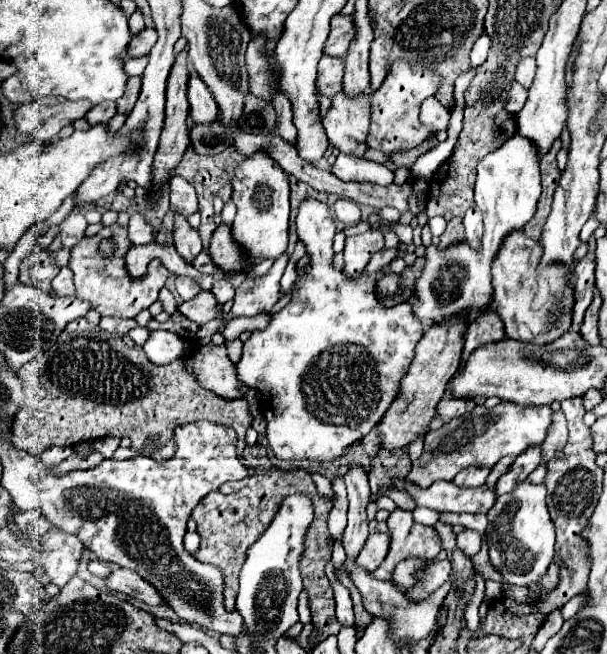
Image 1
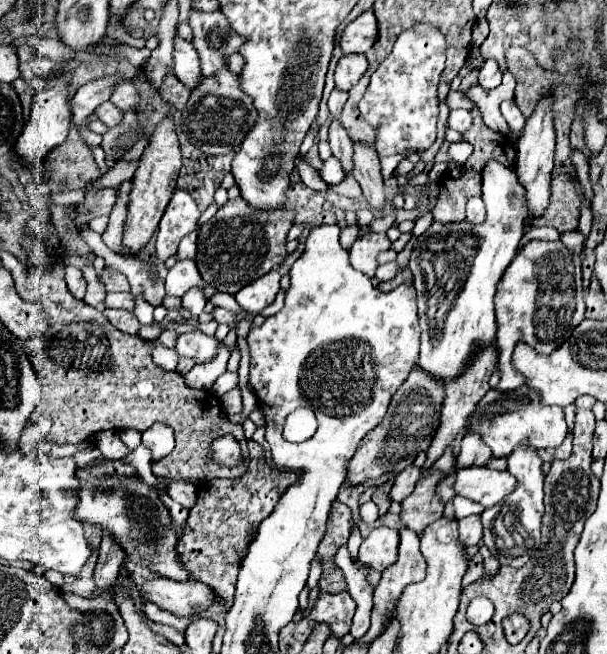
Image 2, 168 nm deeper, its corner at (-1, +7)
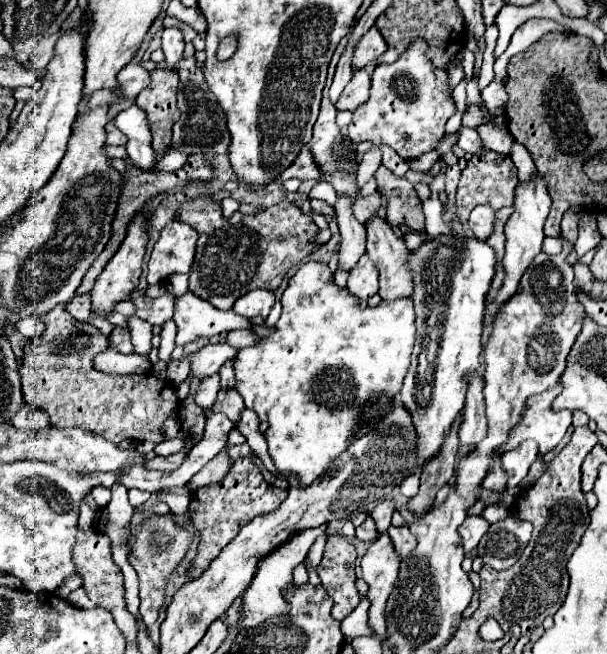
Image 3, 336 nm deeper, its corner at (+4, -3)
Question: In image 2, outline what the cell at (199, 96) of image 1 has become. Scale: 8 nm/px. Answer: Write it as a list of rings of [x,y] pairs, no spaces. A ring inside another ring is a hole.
[[[175,32],[175,48],[173,48],[173,70],[175,76],[189,88],[197,86],[197,80],[201,78],[199,68],[199,56],[191,42],[183,40],[179,32]]]

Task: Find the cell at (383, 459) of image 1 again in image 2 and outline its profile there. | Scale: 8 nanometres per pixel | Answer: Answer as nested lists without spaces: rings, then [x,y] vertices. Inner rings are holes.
[[[387,482],[387,484],[379,486],[379,488],[375,488],[375,492],[373,492],[373,502],[375,502],[377,508],[379,508],[379,518],[385,516],[387,510],[389,510],[389,506],[391,506],[389,490],[391,490],[391,482]]]

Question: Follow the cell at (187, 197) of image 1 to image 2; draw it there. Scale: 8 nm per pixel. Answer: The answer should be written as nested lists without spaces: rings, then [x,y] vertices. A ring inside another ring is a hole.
[[[175,190],[157,230],[157,258],[165,262],[177,254],[183,236],[197,230],[199,208],[187,190]]]

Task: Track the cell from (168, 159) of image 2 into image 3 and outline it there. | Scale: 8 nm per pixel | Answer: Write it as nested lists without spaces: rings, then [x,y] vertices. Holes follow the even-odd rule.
[[[142,208],[140,212],[134,214],[134,218],[128,224],[126,230],[126,238],[122,240],[118,252],[112,256],[112,260],[106,264],[106,268],[102,270],[102,274],[96,278],[94,288],[90,290],[92,296],[92,310],[94,312],[102,312],[102,314],[110,314],[114,302],[126,300],[128,294],[132,292],[132,288],[138,284],[140,272],[142,272],[142,260],[146,254],[146,244],[148,244],[148,226],[150,226],[150,216],[146,214],[146,208]]]

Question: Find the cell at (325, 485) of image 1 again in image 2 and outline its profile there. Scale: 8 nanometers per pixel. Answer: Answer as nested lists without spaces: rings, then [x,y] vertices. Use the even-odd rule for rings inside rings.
[[[355,526],[353,532],[351,532],[351,538],[349,538],[349,544],[347,544],[347,550],[351,554],[351,560],[357,560],[359,558],[359,546],[361,546],[361,542],[363,542],[363,538],[359,534],[359,528]]]

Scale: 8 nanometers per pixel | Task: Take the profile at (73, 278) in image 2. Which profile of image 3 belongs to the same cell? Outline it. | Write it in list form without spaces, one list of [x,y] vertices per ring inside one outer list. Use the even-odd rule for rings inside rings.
[[[80,294],[80,296],[74,296],[68,304],[66,304],[66,310],[72,314],[72,318],[80,320],[80,322],[88,322],[92,312],[90,312],[90,294]]]

